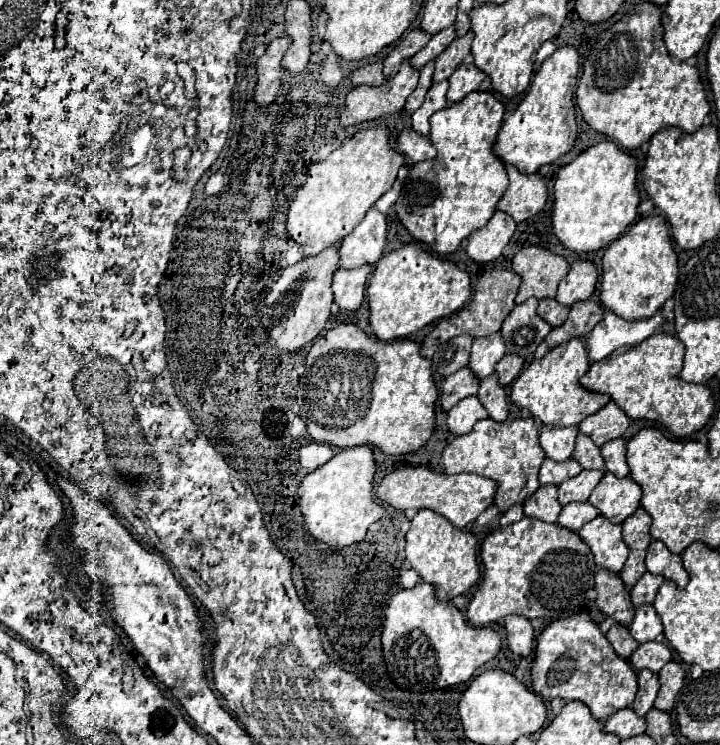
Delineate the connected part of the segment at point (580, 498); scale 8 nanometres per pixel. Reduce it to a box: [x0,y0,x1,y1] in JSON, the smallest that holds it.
[558,470,604,506]

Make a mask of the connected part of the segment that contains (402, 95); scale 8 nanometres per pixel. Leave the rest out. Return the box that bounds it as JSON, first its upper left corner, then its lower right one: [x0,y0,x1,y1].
[340,60,420,126]

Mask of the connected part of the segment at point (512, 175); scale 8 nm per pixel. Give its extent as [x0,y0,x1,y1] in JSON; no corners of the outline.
[498,164,548,222]

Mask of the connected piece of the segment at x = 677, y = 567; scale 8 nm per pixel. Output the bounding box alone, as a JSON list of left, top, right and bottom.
[646,540,688,588]

